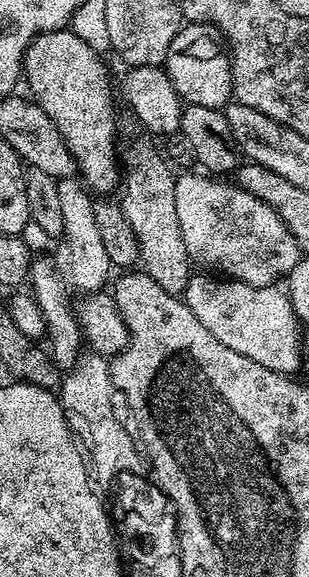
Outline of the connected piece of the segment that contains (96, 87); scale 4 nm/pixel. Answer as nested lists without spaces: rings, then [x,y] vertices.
[[[71,28],[51,30],[39,34],[25,50],[22,78],[25,83],[28,81],[27,93],[42,108],[42,112],[46,112],[62,136],[76,162],[83,185],[93,195],[108,196],[104,194],[110,193],[112,189],[113,193],[121,185],[122,166],[118,161],[118,141],[116,142],[116,106],[112,103],[112,90],[108,87],[108,70],[100,58],[97,50],[86,44],[86,40],[82,40]]]

